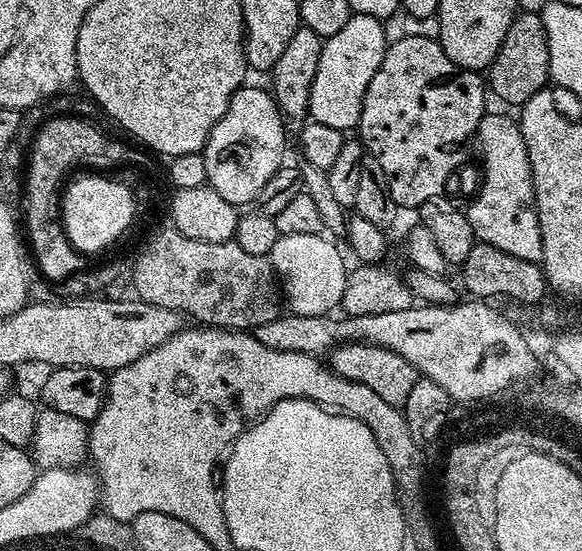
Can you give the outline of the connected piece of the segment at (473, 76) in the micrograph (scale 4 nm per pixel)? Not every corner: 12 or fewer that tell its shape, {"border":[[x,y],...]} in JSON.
{"border":[[437,39],[391,42],[356,128],[392,201],[439,198],[488,87]]}

